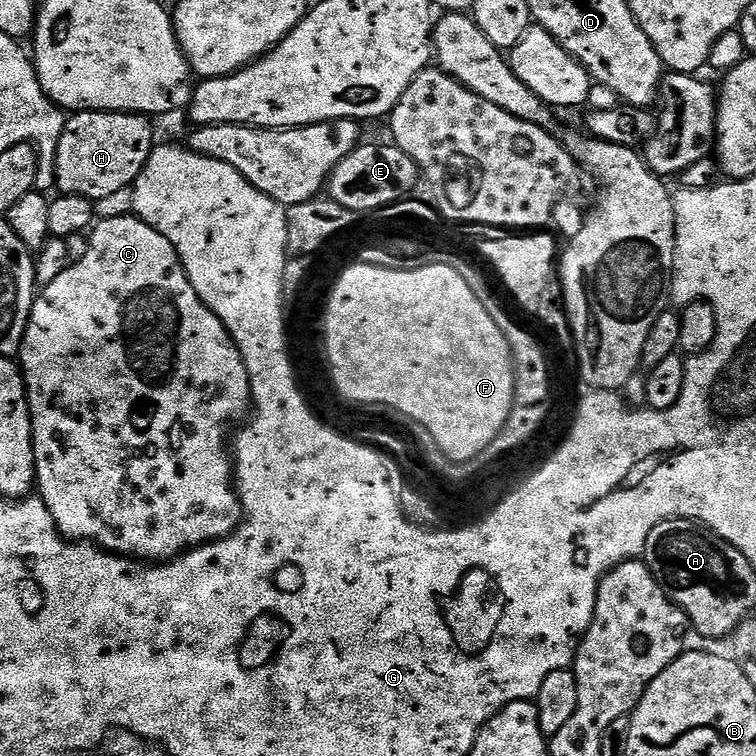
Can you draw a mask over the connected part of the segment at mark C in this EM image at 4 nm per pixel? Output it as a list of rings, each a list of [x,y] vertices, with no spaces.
[[[131,214],[110,218],[109,220],[97,219],[88,238],[88,249],[81,254],[80,260],[73,259],[68,268],[62,270],[62,274],[58,274],[58,278],[54,278],[54,282],[50,282],[50,286],[39,289],[36,301],[32,304],[32,313],[28,319],[24,340],[20,343],[18,363],[20,371],[24,373],[24,385],[28,391],[28,409],[32,419],[32,445],[36,459],[36,488],[40,499],[44,501],[46,510],[50,510],[50,518],[54,518],[54,526],[60,531],[64,539],[73,542],[91,542],[103,548],[106,552],[117,556],[127,556],[141,562],[175,560],[177,556],[187,552],[189,548],[198,548],[202,544],[224,539],[241,522],[240,498],[236,495],[234,487],[234,460],[230,455],[230,432],[228,436],[227,430],[224,429],[224,423],[227,420],[236,420],[244,411],[246,411],[245,413],[249,411],[252,399],[252,384],[248,380],[248,371],[244,365],[244,359],[238,350],[238,346],[233,342],[232,335],[224,329],[224,323],[202,302],[202,298],[198,298],[194,286],[190,286],[190,282],[186,278],[174,246],[170,246],[170,242],[166,242],[166,238],[162,238],[162,234],[158,234],[158,230],[146,226],[146,222],[142,222],[135,214]]]

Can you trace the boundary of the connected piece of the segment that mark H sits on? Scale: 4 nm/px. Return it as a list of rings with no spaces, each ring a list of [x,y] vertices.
[[[78,112],[69,115],[64,121],[62,138],[58,140],[54,161],[59,191],[65,196],[81,196],[95,202],[118,191],[131,189],[154,147],[152,124],[149,117],[141,116],[138,112]]]

